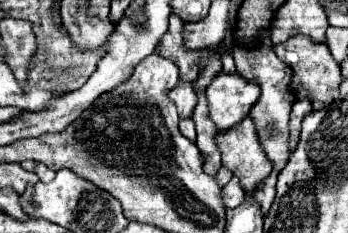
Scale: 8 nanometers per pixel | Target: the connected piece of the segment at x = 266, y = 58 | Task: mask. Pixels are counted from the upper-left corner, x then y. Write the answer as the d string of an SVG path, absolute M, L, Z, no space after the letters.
M270 32L260 34L258 38L262 38L262 42L258 46L254 46L254 50L242 50L242 46L234 46L232 48L232 56L236 60L236 70L238 74L242 74L248 80L258 82L262 94L258 98L258 102L252 106L250 110L250 118L256 124L258 130L258 140L262 144L262 150L266 152L266 156L270 158L270 162L274 162L274 170L270 172L270 178L266 178L266 182L262 182L262 186L258 186L258 190L252 194L252 202L258 202L262 206L262 214L266 216L272 202L274 202L274 186L276 186L276 176L282 170L282 166L286 166L286 162L290 160L290 148L288 148L288 120L290 120L290 106L296 102L296 98L290 98L290 78L292 78L292 70L290 66L286 66L272 48L270 42Z

